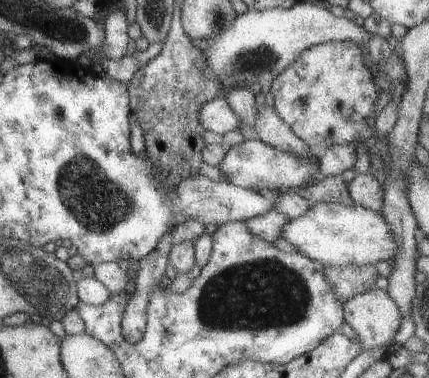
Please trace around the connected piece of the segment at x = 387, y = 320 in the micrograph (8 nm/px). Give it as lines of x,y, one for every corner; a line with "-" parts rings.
377,287
354,295
343,303
342,310
344,321
356,331
363,351
390,343
403,319
396,302

